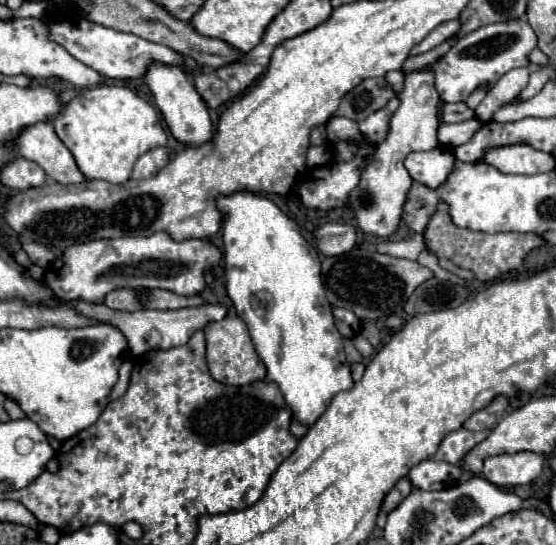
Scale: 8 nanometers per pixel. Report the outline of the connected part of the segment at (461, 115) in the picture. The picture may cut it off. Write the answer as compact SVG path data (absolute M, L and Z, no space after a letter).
M442 103L441 105L442 122L460 123L472 119L476 113L466 105L466 103Z

